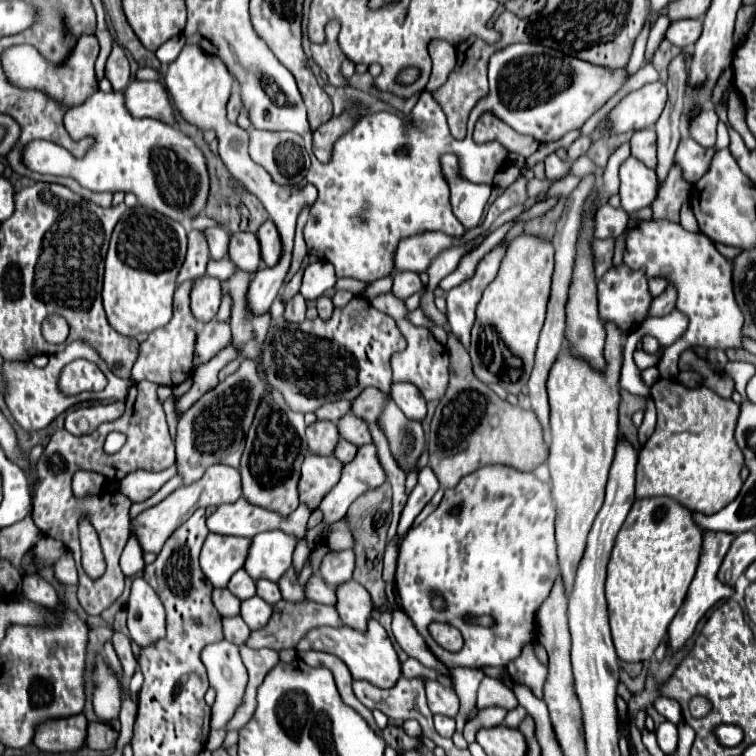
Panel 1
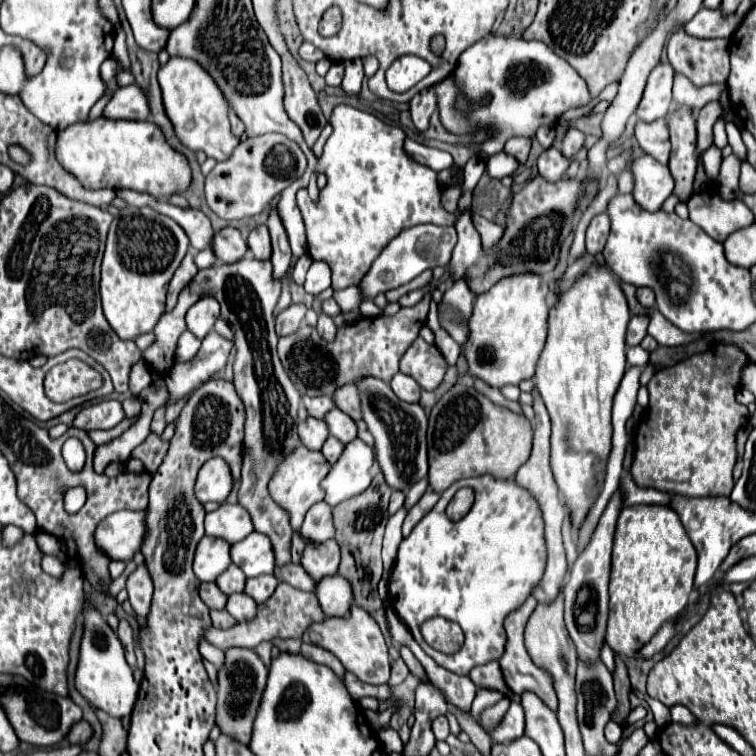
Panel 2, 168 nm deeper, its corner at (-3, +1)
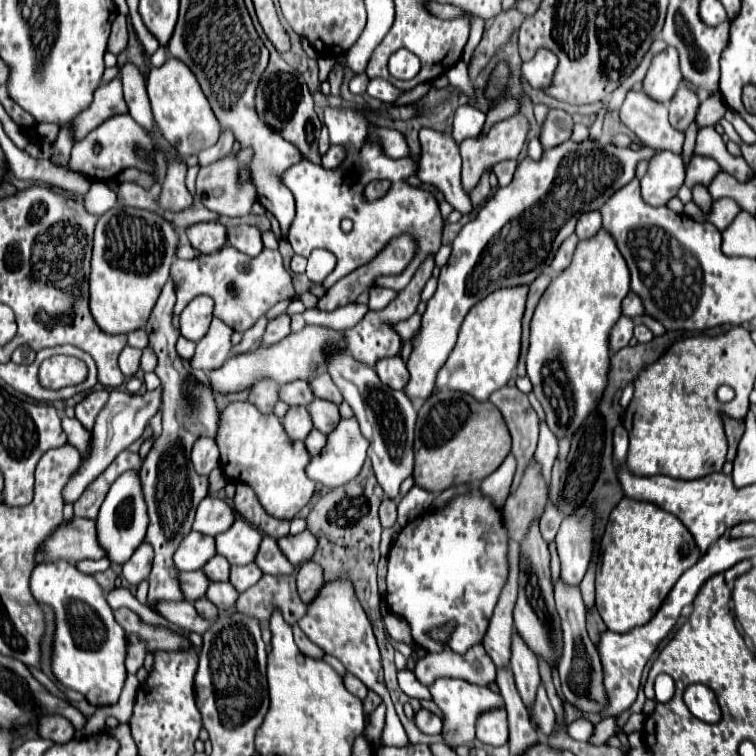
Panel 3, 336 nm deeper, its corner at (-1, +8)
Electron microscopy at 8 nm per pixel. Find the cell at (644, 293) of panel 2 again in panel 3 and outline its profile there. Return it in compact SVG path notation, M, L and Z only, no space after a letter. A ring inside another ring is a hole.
M629 292L625 302L623 302L623 314L625 316L631 316L631 318L637 318L639 314L643 314L643 304L641 304L641 298L635 294L635 292Z

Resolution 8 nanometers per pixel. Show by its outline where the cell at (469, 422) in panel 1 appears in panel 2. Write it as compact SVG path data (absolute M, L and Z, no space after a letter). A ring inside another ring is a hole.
M455 383L431 409L427 431L429 455L429 487L443 493L451 483L467 477L491 475L509 479L527 461L533 443L533 427L523 415L515 415L505 407L493 405L477 389Z

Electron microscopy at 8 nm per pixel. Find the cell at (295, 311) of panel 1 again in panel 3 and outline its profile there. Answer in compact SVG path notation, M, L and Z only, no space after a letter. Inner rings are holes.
M281 314L281 316L273 318L273 320L267 324L267 330L265 330L265 334L263 334L263 340L267 340L265 346L277 344L277 342L281 342L283 338L287 338L289 332L291 332L289 326L291 326L289 314Z

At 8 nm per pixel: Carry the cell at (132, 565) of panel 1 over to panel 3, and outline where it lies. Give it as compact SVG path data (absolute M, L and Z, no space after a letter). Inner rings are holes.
M103 558L103 560L81 560L77 562L77 570L81 570L83 574L95 574L95 572L105 572L109 568L109 560Z

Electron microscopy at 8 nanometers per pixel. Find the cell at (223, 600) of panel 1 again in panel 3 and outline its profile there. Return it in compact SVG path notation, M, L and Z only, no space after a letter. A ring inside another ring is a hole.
M203 570L195 572L183 572L181 574L181 590L185 590L185 598L195 602L197 598L203 598L209 588L209 578L205 578Z

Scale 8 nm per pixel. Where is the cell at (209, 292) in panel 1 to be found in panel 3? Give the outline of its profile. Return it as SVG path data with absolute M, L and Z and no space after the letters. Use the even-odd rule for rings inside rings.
M209 296L193 298L179 316L181 336L193 342L199 342L203 334L209 330L211 318L213 318L213 298Z

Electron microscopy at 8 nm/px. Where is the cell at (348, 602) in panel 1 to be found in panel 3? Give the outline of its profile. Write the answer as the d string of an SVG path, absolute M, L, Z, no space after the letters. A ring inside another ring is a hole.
M305 562L299 566L297 590L301 592L301 598L305 604L313 602L313 598L317 598L317 594L323 586L325 586L325 576L323 576L323 568L319 564Z

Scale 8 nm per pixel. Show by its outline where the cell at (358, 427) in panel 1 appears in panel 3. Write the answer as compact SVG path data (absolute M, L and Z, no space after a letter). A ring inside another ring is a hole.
M315 398L309 404L309 414L313 418L313 426L317 430L321 430L323 434L333 432L337 428L339 420L341 420L341 414L339 414L337 404L333 404L329 400L319 400L319 398Z

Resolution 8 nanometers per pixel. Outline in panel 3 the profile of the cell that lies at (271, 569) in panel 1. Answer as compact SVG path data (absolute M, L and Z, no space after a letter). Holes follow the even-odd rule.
M237 516L233 528L229 528L225 534L215 536L217 554L225 556L231 566L245 566L255 562L261 540L261 532L241 516Z

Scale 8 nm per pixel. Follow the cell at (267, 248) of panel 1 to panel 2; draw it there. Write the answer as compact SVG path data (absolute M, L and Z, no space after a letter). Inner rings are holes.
M265 225L255 227L247 235L247 247L255 259L269 259L271 257L271 239L269 239L269 229Z

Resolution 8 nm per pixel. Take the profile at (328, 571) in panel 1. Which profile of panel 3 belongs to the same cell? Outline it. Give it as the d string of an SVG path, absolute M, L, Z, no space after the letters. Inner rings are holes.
M309 530L297 534L297 536L285 536L279 540L279 546L283 554L293 562L295 566L301 566L303 562L309 562L313 554L317 552L317 536Z

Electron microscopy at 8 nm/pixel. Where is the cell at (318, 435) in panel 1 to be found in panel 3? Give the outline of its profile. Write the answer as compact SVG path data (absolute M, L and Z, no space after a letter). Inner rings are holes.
M291 406L285 422L283 422L289 438L293 440L305 440L309 436L309 432L313 430L313 420L309 416L309 410L303 406Z

